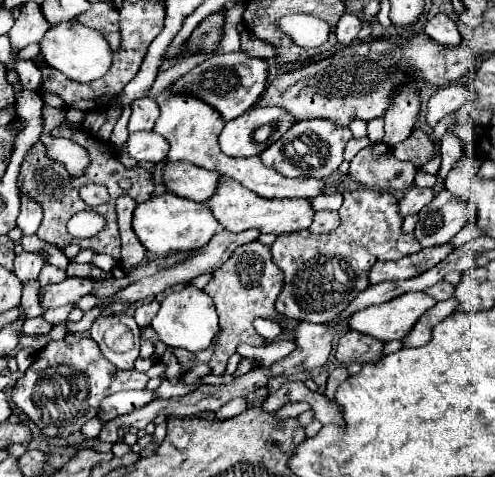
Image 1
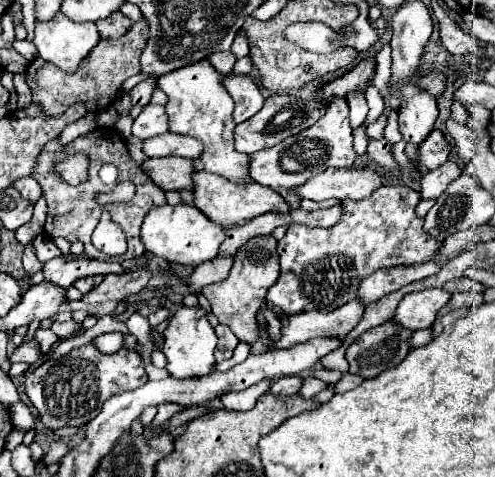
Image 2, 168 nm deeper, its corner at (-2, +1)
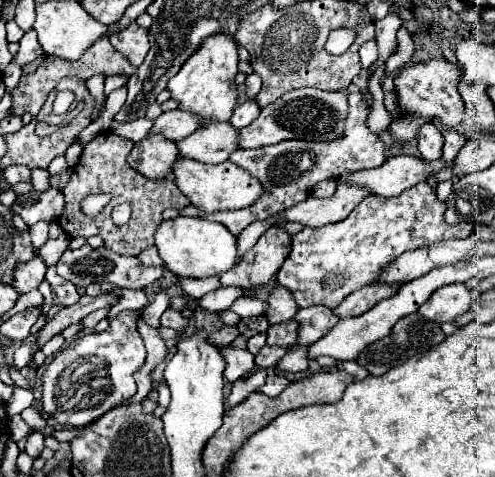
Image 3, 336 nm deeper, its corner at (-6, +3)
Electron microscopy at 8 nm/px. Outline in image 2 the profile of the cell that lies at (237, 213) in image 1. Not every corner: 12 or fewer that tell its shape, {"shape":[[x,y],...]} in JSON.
{"shape":[[193,174],[193,204],[223,228],[287,202],[257,182]]}

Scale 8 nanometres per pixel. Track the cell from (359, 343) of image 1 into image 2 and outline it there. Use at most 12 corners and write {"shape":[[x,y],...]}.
{"shape":[[395,320],[347,348],[349,372],[373,378],[401,364],[413,330]]}

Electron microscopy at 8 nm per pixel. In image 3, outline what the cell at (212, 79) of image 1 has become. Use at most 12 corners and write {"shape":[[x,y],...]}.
{"shape":[[255,100],[235,108],[231,124],[239,130],[261,114]]}

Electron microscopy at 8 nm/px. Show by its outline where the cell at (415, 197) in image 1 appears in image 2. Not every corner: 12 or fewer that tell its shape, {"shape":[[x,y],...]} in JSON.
{"shape":[[449,160],[421,180],[423,198],[439,198],[463,174]]}

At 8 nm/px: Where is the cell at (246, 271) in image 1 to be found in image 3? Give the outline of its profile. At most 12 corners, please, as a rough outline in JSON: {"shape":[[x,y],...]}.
{"shape":[[271,226],[221,286],[267,286],[283,266],[291,236]]}

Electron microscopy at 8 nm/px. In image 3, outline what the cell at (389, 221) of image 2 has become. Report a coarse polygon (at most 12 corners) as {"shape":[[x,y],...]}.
{"shape":[[427,182],[295,234],[277,284],[333,310],[399,254],[449,238]]}

